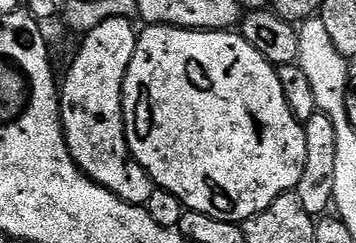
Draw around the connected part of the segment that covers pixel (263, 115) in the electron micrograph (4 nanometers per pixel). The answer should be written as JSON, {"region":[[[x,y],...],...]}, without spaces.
{"region":[[[148,25],[139,30],[134,47],[134,59],[124,80],[124,130],[132,158],[152,178],[159,188],[178,195],[185,209],[202,211],[202,215],[214,215],[214,219],[226,219],[243,223],[258,211],[266,211],[274,199],[283,193],[295,190],[298,179],[302,179],[302,167],[306,167],[306,135],[304,126],[290,111],[282,83],[276,74],[277,66],[271,65],[265,57],[236,31],[201,31],[199,29],[177,29],[175,25]]]}

